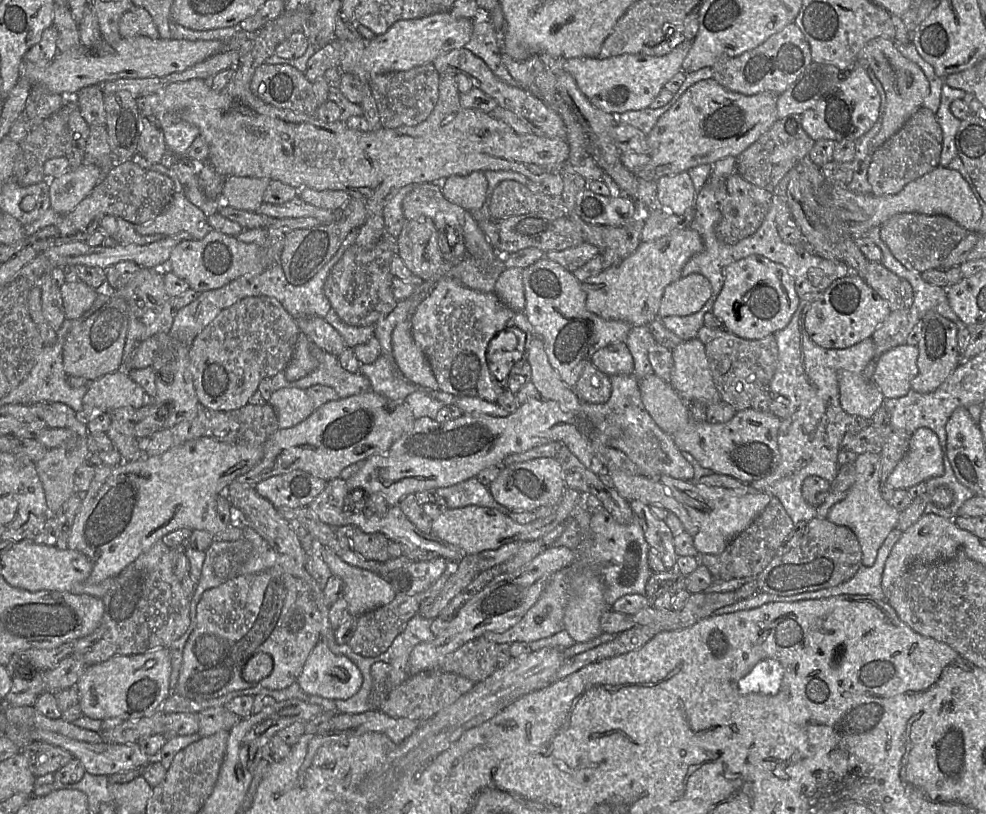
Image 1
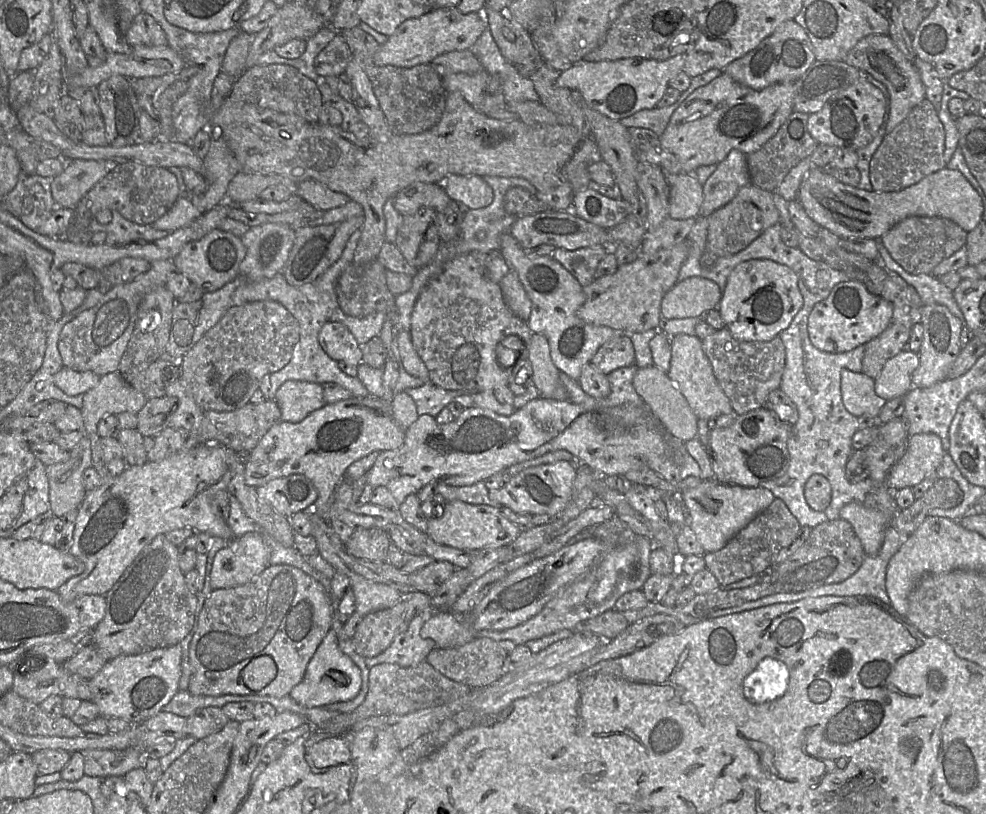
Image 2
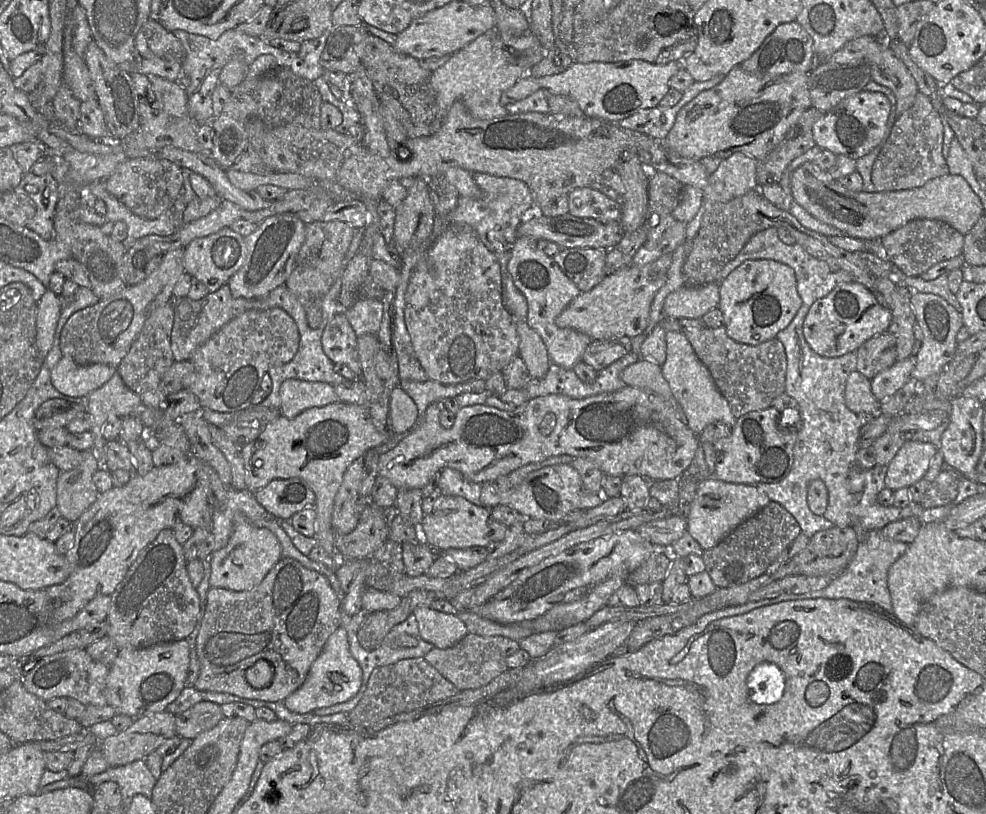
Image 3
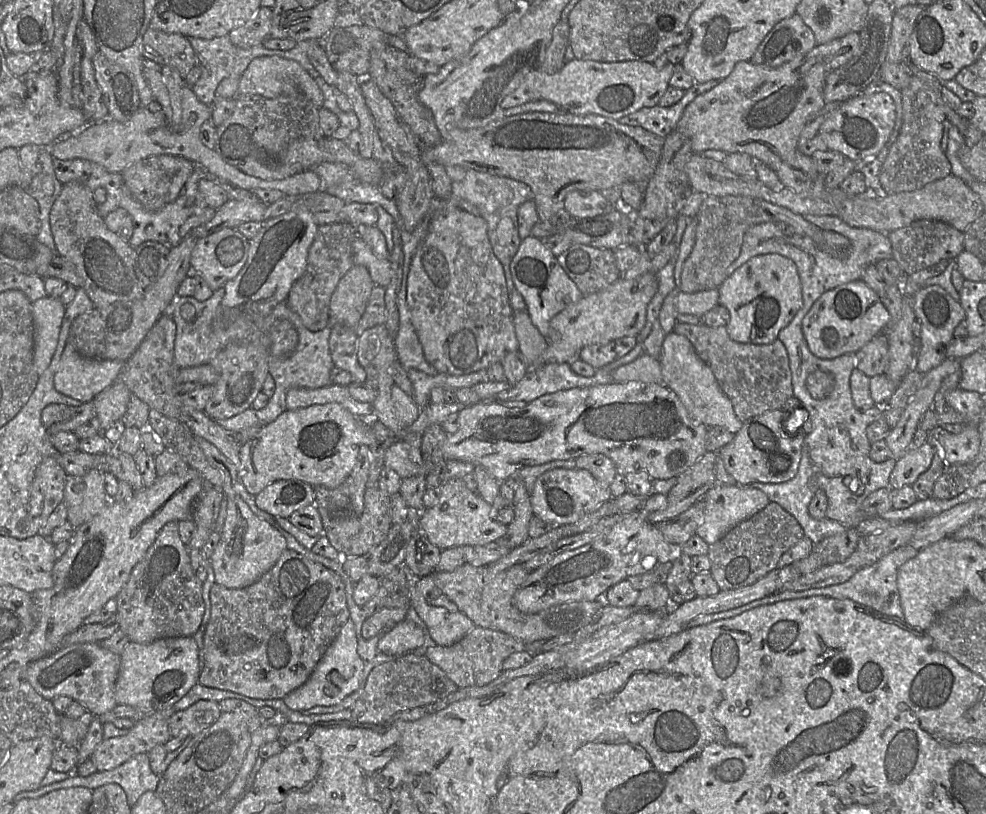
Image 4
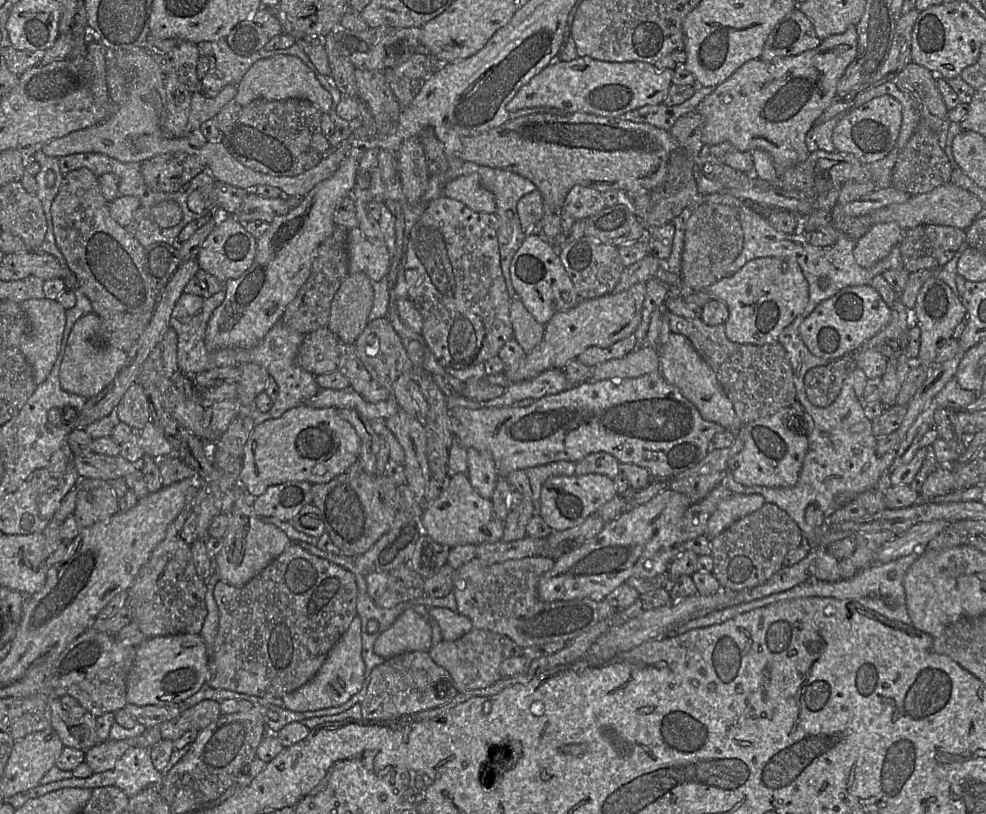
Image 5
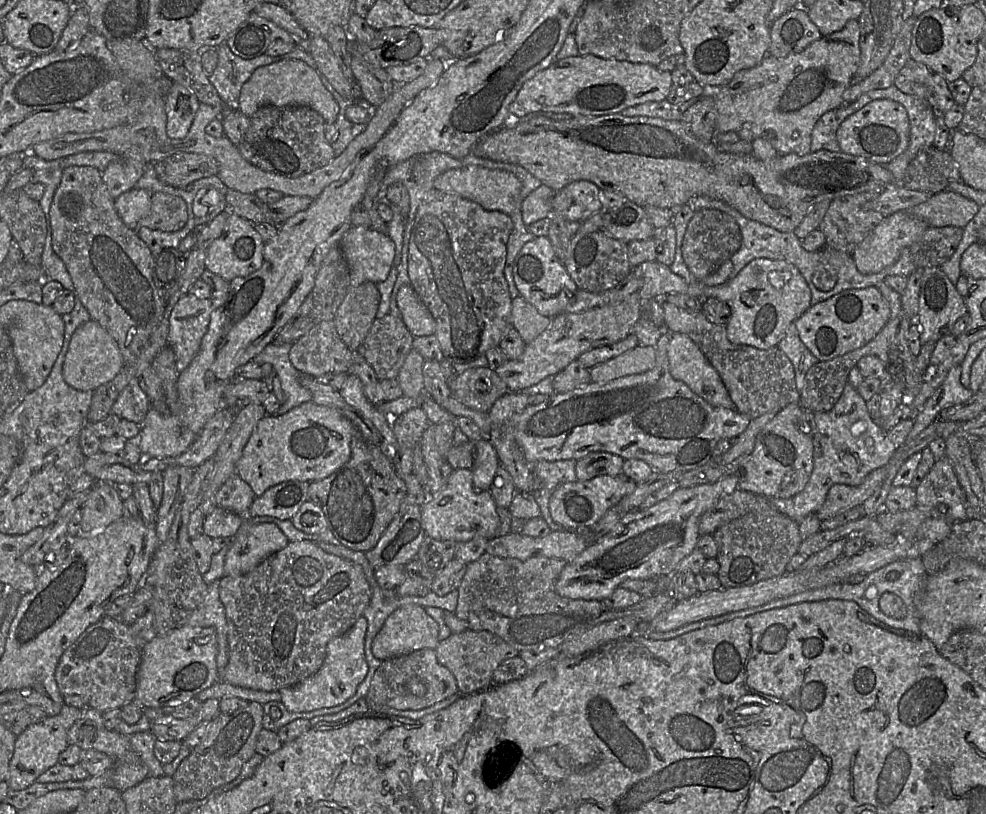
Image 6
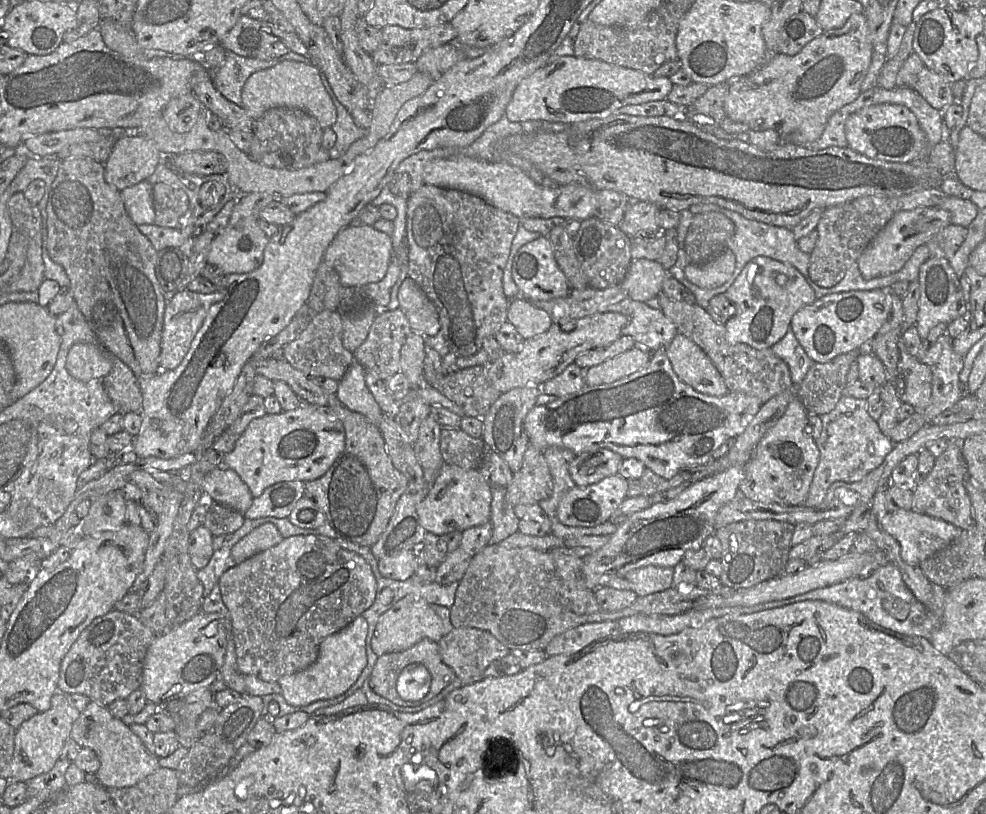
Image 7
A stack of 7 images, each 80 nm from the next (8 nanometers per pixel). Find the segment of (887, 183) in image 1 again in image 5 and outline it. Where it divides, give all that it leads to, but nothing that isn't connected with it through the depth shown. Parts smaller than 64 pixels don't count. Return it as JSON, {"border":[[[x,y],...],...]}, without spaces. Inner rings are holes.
{"border":[[[910,62],[894,79],[898,89],[910,99],[919,114],[918,125],[907,145],[898,155],[891,177],[892,187],[911,196],[930,192],[950,182],[951,178],[951,164],[938,144],[939,129],[947,118],[948,109],[937,88],[936,77],[927,68]]]}

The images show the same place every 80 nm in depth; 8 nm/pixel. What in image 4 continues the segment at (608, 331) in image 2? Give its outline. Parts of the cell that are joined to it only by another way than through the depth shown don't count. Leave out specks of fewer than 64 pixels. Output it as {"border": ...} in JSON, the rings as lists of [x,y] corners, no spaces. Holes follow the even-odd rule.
{"border":[[[532,235],[521,241],[511,261],[510,273],[516,290],[525,301],[532,323],[548,342],[550,320],[566,307],[578,302],[583,297],[582,293],[560,266],[557,257],[539,238]]]}

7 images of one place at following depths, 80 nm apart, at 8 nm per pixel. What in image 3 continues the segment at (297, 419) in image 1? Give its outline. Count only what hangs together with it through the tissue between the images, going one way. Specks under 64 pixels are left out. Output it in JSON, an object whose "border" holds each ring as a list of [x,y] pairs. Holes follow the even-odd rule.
{"border":[[[296,379],[284,381],[280,386],[279,395],[281,415],[289,419],[307,409],[340,401],[332,385]]]}

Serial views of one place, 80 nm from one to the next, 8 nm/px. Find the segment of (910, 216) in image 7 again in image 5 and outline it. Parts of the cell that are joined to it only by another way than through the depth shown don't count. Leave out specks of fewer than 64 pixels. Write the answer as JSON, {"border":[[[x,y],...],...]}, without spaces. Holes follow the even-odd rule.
{"border":[[[896,222],[877,223],[862,236],[853,249],[856,263],[870,268],[883,260],[904,238],[905,230]]]}

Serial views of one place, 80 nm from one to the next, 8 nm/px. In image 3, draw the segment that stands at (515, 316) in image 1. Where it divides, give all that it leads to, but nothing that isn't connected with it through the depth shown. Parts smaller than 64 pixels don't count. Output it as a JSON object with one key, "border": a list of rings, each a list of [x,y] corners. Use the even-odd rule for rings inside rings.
{"border":[[[468,225],[449,226],[423,252],[411,273],[407,285],[405,293],[405,324],[411,338],[415,355],[429,380],[444,385],[462,384],[473,380],[486,381],[494,373],[502,372],[502,369],[508,365],[515,356],[518,356],[519,336],[516,328],[516,320],[504,306],[502,288],[501,270],[497,258],[486,248],[480,241],[477,233]]]}

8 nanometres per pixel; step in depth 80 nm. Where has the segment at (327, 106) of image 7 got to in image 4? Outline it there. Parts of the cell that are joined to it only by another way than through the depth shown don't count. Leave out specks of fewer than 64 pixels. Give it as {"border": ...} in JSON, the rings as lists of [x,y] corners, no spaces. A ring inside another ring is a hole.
{"border":[[[279,56],[255,58],[241,75],[236,97],[258,94],[266,98],[275,98],[282,94],[284,83],[293,83],[318,109],[324,106],[324,95],[315,79],[298,62]]]}

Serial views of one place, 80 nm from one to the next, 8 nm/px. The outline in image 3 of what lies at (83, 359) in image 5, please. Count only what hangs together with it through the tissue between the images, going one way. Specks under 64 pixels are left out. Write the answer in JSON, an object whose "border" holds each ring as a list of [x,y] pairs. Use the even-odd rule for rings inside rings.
{"border":[[[62,356],[51,373],[51,383],[60,393],[86,398],[92,391],[103,386],[117,372],[106,364],[79,365],[71,358]]]}

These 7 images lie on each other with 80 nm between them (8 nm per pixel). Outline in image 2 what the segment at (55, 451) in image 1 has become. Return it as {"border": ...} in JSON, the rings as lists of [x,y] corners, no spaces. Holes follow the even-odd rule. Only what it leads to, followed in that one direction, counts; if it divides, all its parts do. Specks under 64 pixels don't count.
{"border":[[[85,434],[69,452],[67,461],[46,466],[50,512],[54,517],[63,517],[69,511],[78,509],[87,493],[83,472],[93,465],[88,436]]]}

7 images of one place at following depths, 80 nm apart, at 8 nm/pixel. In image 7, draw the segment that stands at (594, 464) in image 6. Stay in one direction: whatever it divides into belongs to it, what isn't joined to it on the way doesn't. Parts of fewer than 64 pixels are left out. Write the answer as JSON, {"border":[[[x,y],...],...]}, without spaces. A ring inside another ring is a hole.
{"border":[[[601,448],[575,455],[569,464],[569,474],[575,486],[588,486],[618,473],[623,457]]]}

